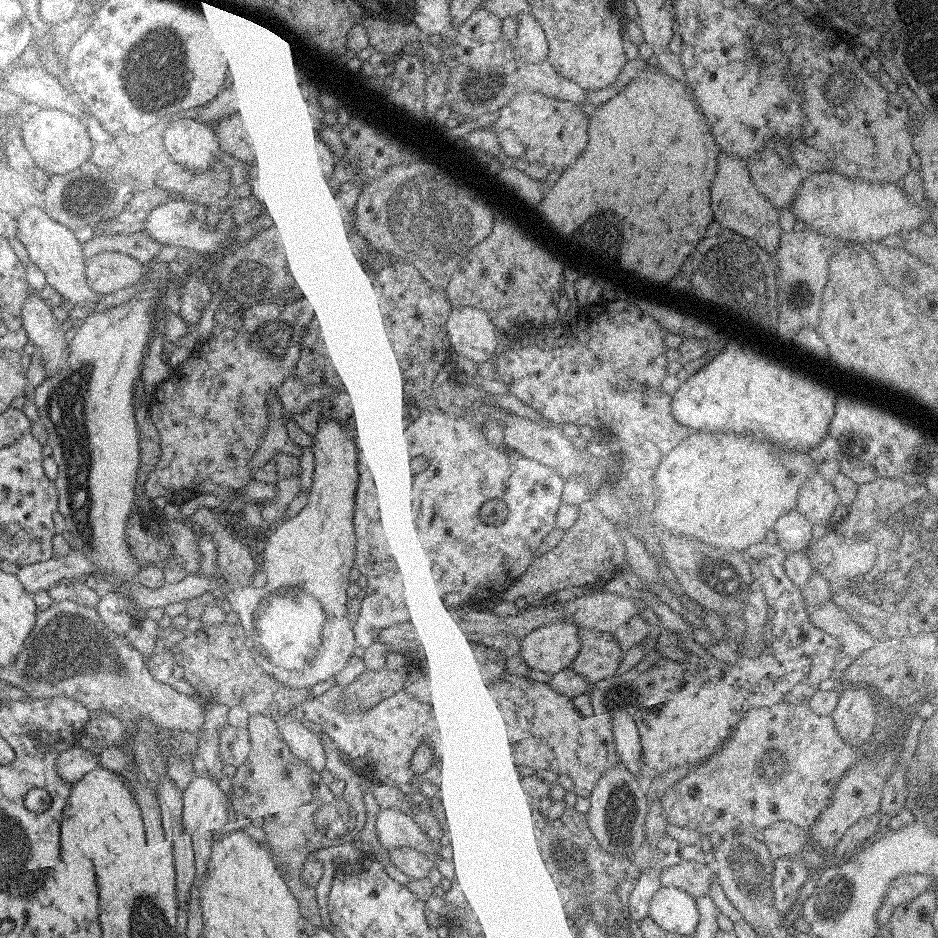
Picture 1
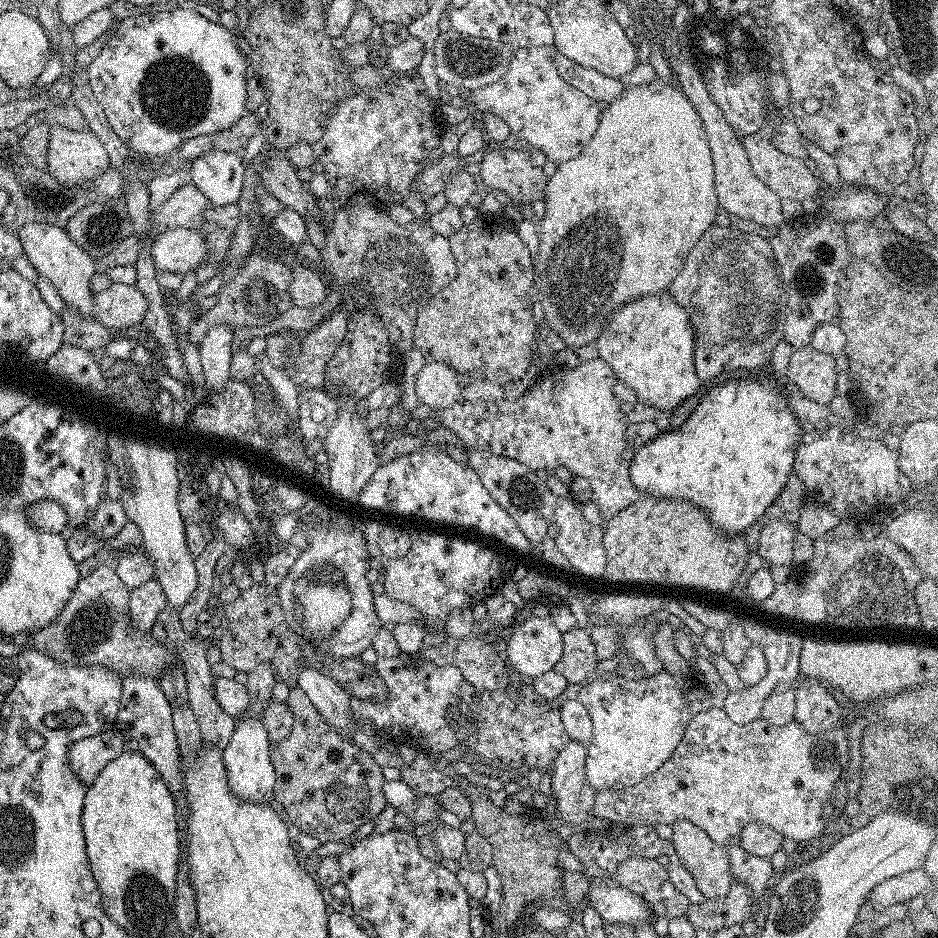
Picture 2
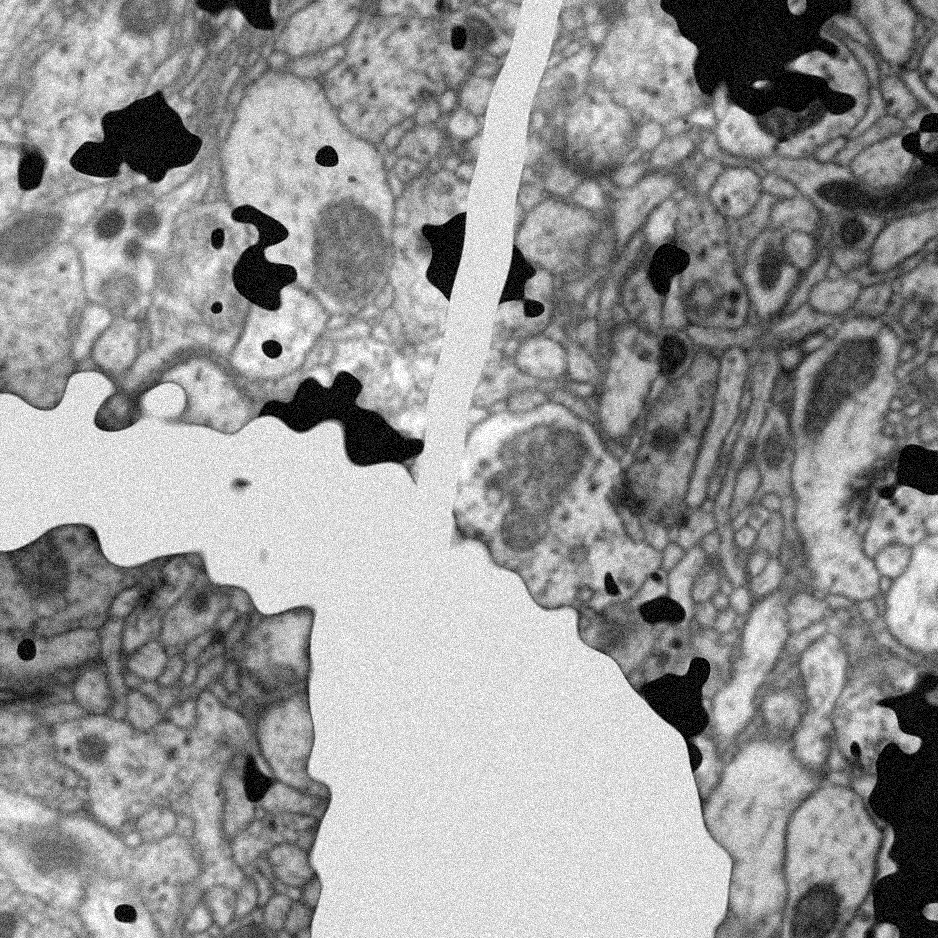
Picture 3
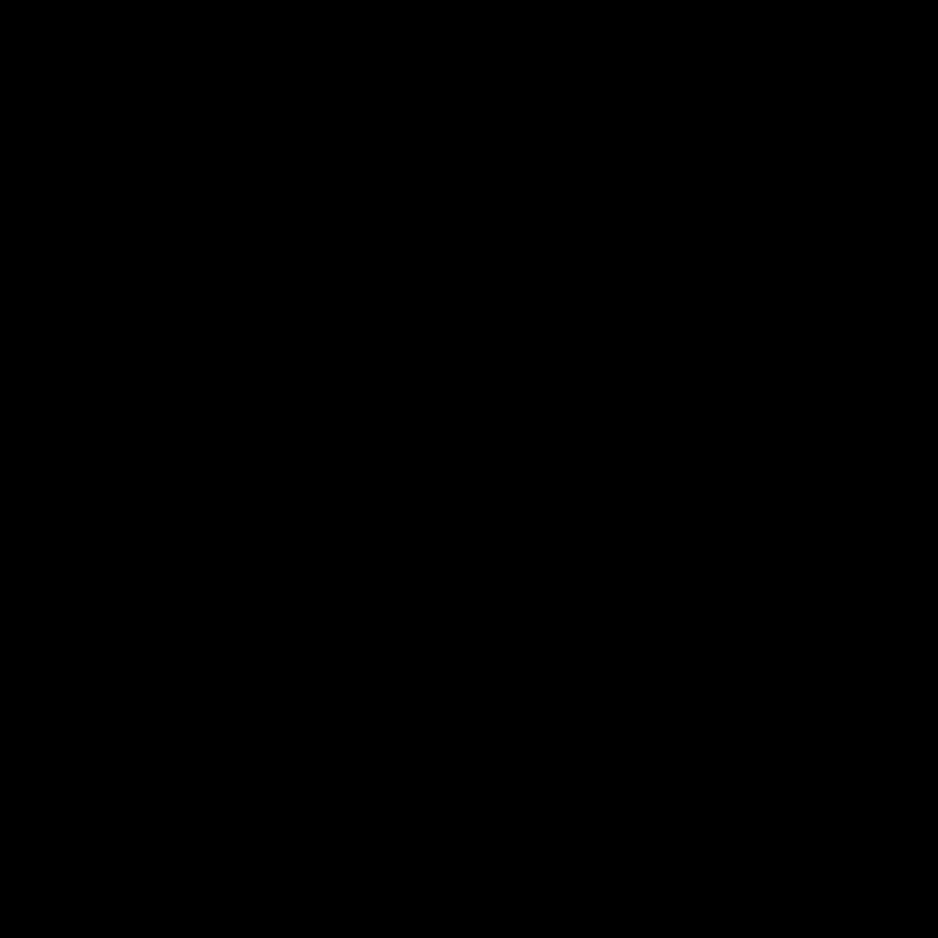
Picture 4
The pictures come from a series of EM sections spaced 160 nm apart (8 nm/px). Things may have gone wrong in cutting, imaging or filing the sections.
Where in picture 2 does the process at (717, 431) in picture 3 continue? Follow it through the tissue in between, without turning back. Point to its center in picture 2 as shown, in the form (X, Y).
(216, 349)

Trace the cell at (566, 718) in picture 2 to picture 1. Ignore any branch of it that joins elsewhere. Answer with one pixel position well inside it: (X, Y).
(628, 743)

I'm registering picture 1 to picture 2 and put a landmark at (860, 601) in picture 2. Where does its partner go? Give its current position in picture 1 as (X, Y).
(909, 544)

